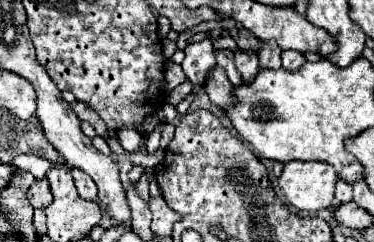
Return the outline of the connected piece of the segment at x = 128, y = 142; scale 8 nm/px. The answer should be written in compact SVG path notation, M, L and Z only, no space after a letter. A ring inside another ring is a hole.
M122 128L118 132L118 142L122 144L122 148L126 152L138 152L140 144L142 144L142 136L138 136L140 132L136 132L134 128Z

